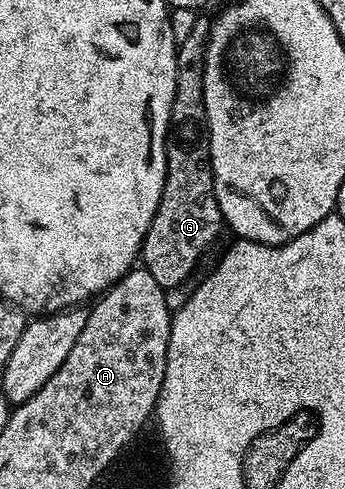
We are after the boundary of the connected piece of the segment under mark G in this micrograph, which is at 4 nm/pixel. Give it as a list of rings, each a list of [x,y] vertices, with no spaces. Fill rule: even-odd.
[[[196,17],[189,36],[177,46],[177,88],[173,96],[171,126],[167,130],[167,167],[165,184],[153,224],[143,241],[142,269],[148,270],[164,290],[171,292],[195,270],[203,253],[215,242],[219,229],[224,229],[223,213],[219,210],[209,148],[209,124],[205,112],[203,65],[207,37],[211,35],[212,19]]]

